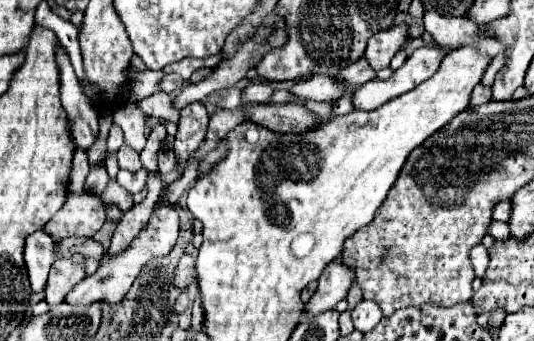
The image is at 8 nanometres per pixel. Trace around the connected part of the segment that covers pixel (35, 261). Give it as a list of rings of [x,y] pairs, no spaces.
[[[36,230],[24,240],[24,264],[34,292],[40,292],[46,284],[48,272],[54,260],[54,240],[44,232]]]

